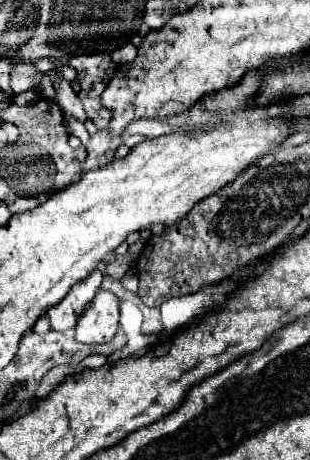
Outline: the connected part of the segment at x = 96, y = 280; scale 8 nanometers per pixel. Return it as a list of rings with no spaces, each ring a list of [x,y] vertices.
[[[94,270],[86,280],[74,284],[74,288],[70,288],[66,298],[46,312],[46,316],[50,318],[52,330],[66,332],[68,328],[74,328],[74,324],[78,322],[78,316],[82,316],[84,308],[90,304],[94,294],[100,290],[100,284],[102,284],[100,270]]]

